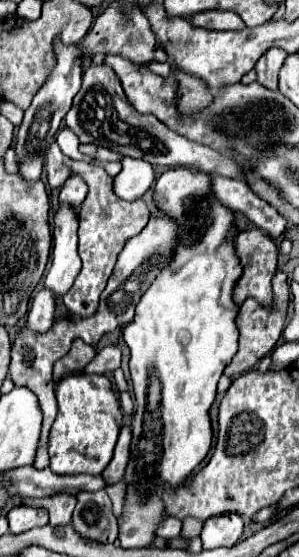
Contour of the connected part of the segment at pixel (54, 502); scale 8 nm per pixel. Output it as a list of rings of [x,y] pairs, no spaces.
[[[56,494],[56,496],[48,496],[48,498],[26,498],[24,504],[36,506],[36,508],[46,508],[50,512],[52,526],[66,526],[66,524],[70,524],[76,498],[70,494]]]

